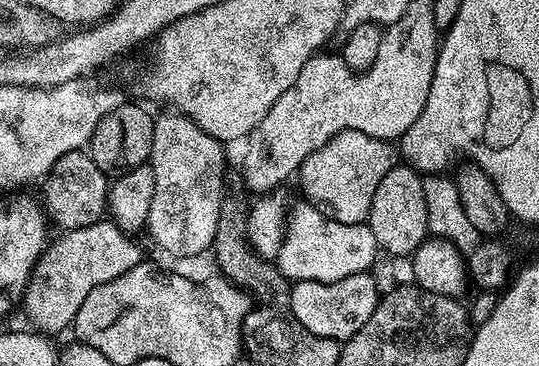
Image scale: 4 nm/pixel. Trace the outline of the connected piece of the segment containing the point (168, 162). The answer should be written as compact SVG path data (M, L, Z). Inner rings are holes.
M181 113L158 115L148 166L156 177L156 193L152 193L152 209L146 218L150 235L170 255L198 255L211 250L218 236L222 191L224 147L188 116Z

